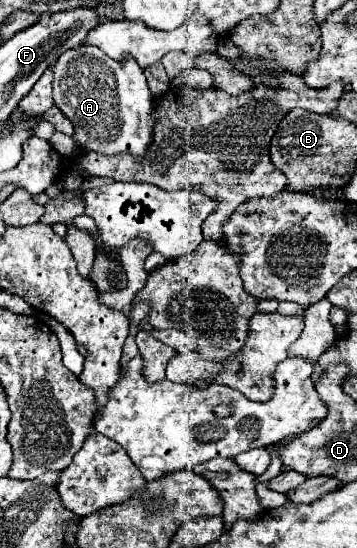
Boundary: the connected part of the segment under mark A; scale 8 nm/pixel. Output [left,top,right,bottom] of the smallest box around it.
[53,46,153,156]

